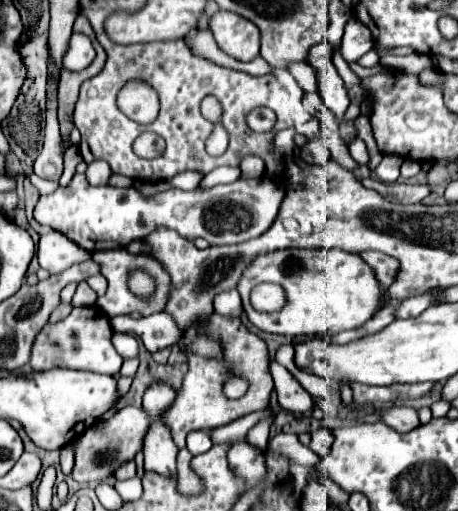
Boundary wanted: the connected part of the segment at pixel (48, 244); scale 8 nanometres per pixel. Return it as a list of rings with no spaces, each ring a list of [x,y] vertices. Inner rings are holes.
[[[48,233],[40,237],[38,243],[38,263],[48,273],[62,273],[62,269],[68,269],[70,265],[78,261],[86,261],[92,257],[90,251],[74,245],[60,233]]]

